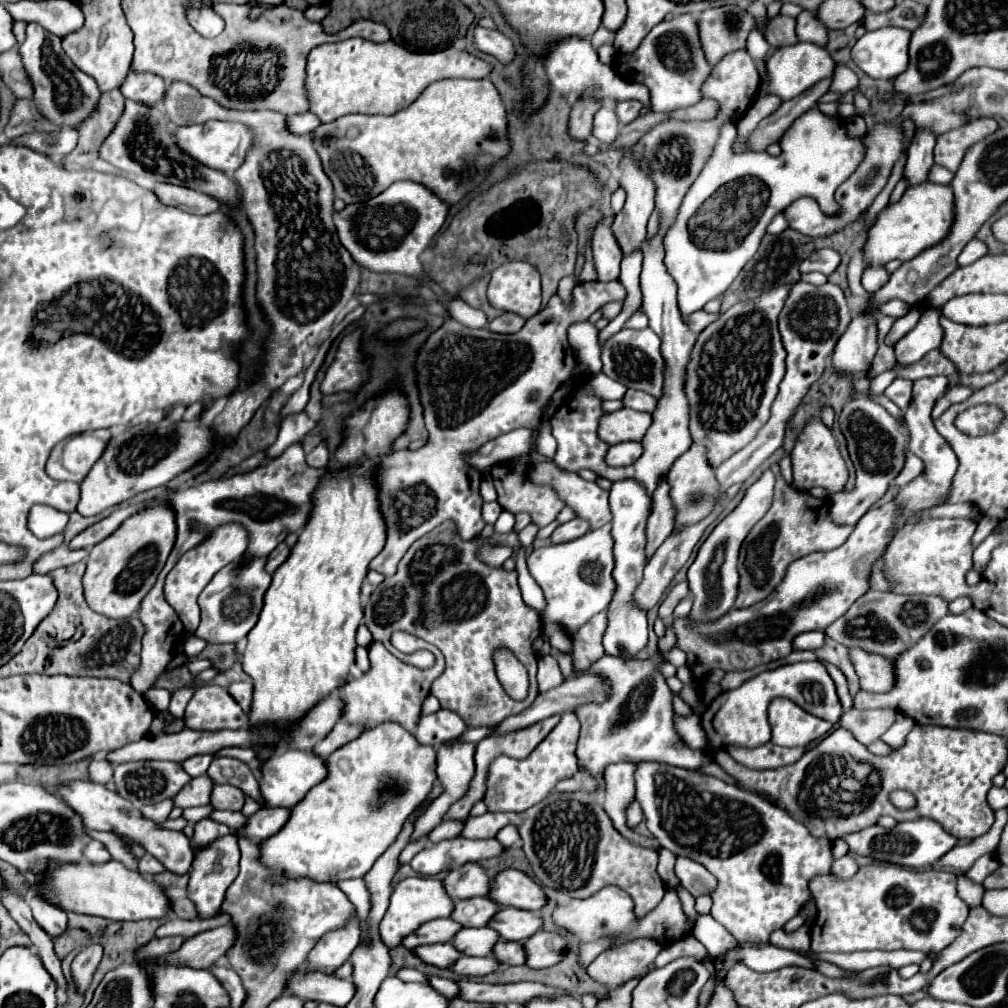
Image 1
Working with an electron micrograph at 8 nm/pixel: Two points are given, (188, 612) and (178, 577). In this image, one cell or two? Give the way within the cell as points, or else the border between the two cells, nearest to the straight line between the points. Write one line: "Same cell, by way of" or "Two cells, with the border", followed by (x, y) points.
Same cell, by way of (183, 594)

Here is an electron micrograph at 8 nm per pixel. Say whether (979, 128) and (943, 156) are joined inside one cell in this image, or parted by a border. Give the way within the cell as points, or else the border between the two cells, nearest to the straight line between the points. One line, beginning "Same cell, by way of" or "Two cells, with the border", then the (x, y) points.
Same cell, by way of (948, 158)

